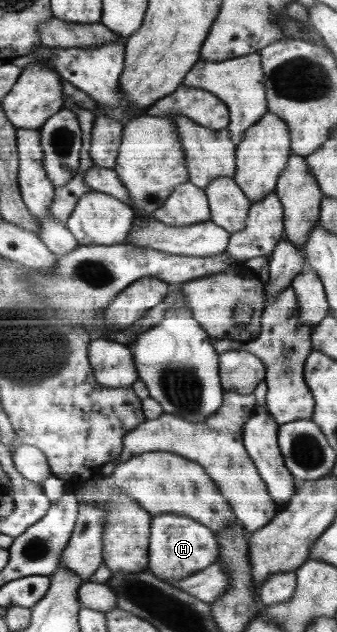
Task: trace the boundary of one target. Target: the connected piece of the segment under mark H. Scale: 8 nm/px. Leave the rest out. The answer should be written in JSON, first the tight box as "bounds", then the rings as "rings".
{"bounds":[147,513,220,579],"rings":[[[163,513],[152,518],[151,553],[147,569],[159,579],[183,579],[216,562],[220,555],[219,541],[211,528],[199,520],[174,513]]]}

